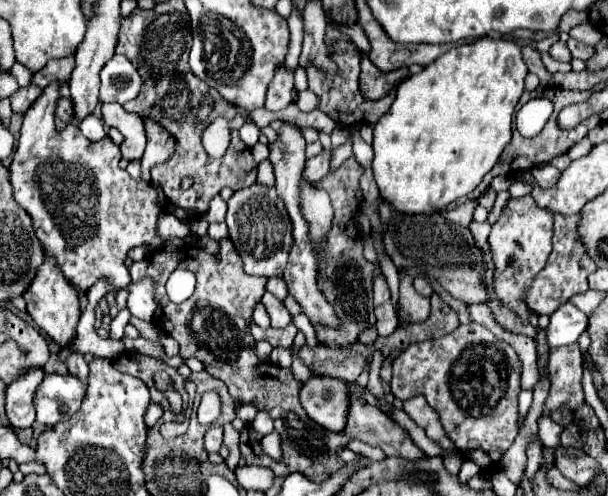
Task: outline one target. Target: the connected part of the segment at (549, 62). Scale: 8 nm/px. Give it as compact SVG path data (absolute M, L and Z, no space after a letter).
M546 52L546 54L542 54L542 62L544 62L544 66L548 68L548 72L550 72L550 74L556 74L556 72L570 72L570 70L572 70L572 66L570 66L570 64L556 62L548 52Z

